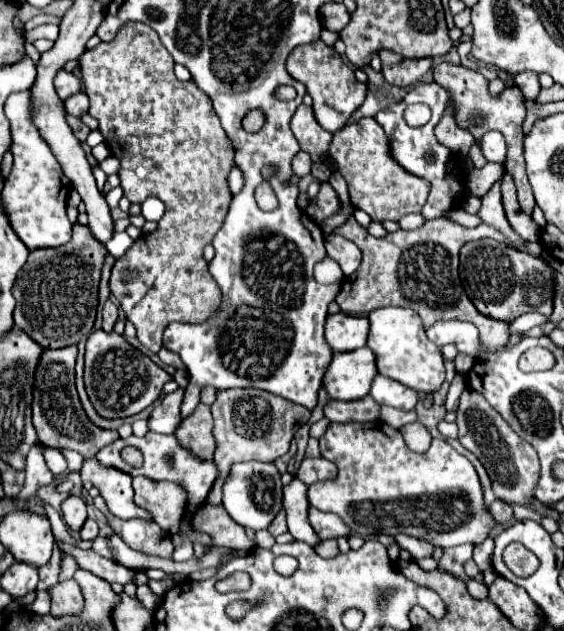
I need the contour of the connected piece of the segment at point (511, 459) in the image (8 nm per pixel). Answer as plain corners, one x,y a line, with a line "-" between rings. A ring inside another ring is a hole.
465,390
461,394
461,404
457,408
457,426
459,426
459,442
471,450
481,464
485,466
493,492
499,500
505,500
507,504
517,504
517,506
531,506
535,500
533,490
539,482
539,458
537,452
533,450
531,444
525,444
501,418
499,412
493,412
489,408
489,402
473,390

